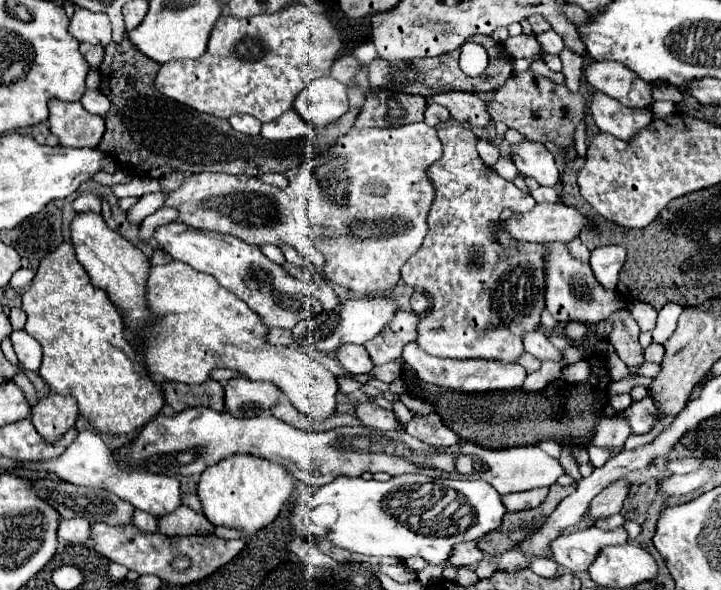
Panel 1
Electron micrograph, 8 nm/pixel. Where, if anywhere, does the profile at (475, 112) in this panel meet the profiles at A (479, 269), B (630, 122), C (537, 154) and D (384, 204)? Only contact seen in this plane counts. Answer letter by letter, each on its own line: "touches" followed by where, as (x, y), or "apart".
A: touches (466, 125)
B: apart
C: apart
D: apart

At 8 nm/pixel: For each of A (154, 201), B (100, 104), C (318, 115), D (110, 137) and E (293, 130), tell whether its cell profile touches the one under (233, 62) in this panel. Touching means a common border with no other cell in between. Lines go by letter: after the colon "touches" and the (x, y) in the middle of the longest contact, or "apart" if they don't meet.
A: apart
B: apart
C: touches (306, 87)
D: touches (183, 103)
E: touches (279, 116)

